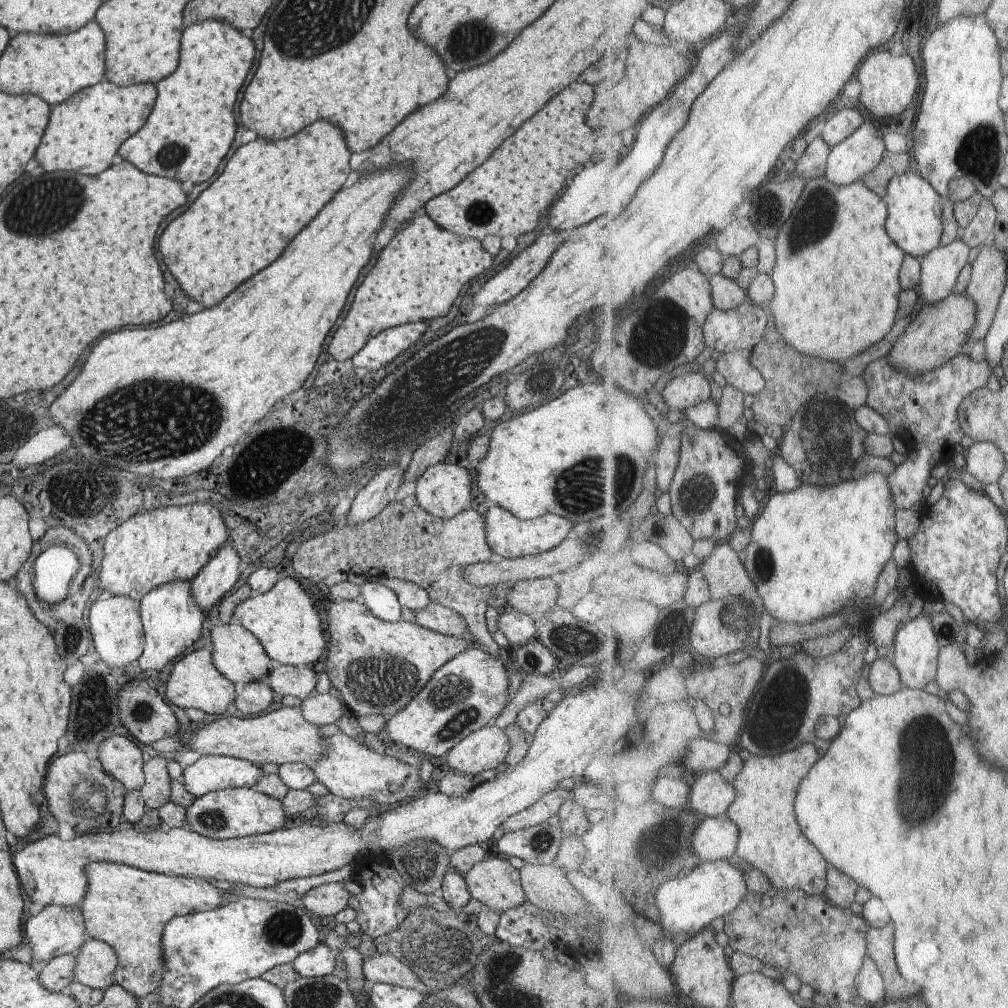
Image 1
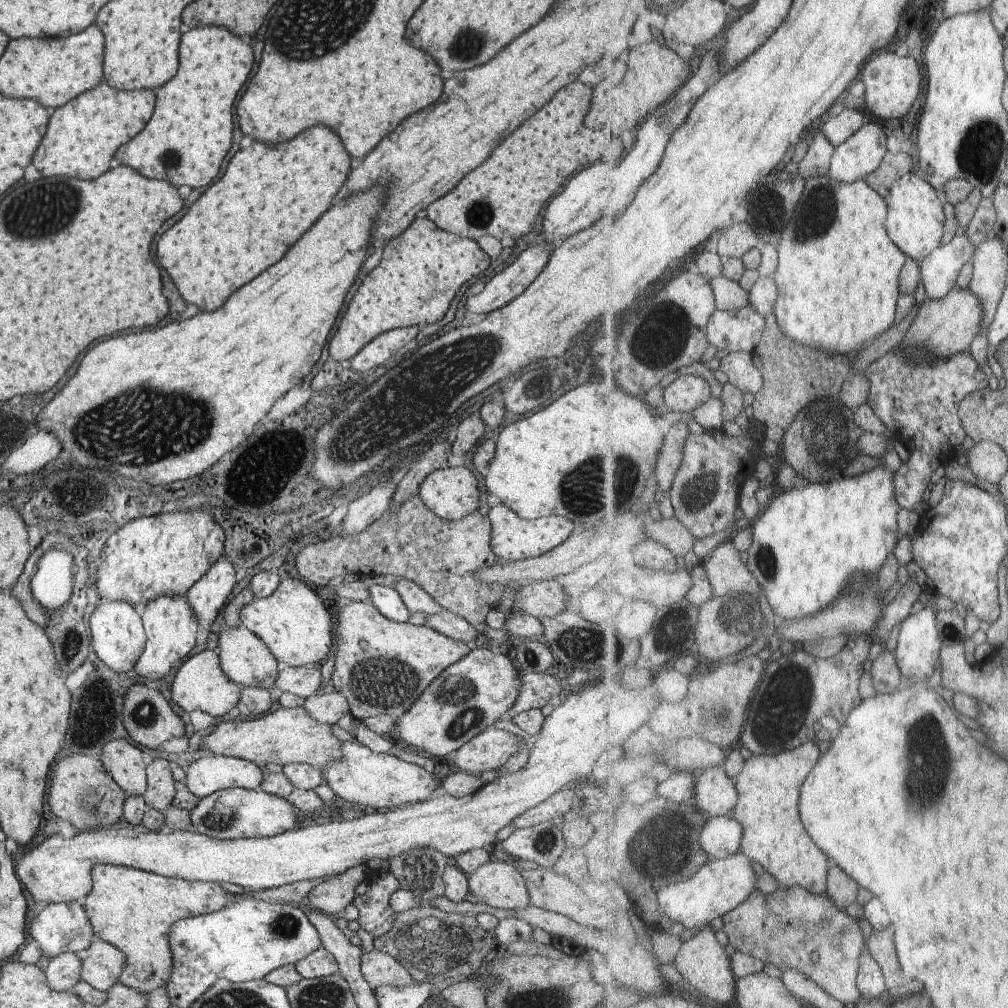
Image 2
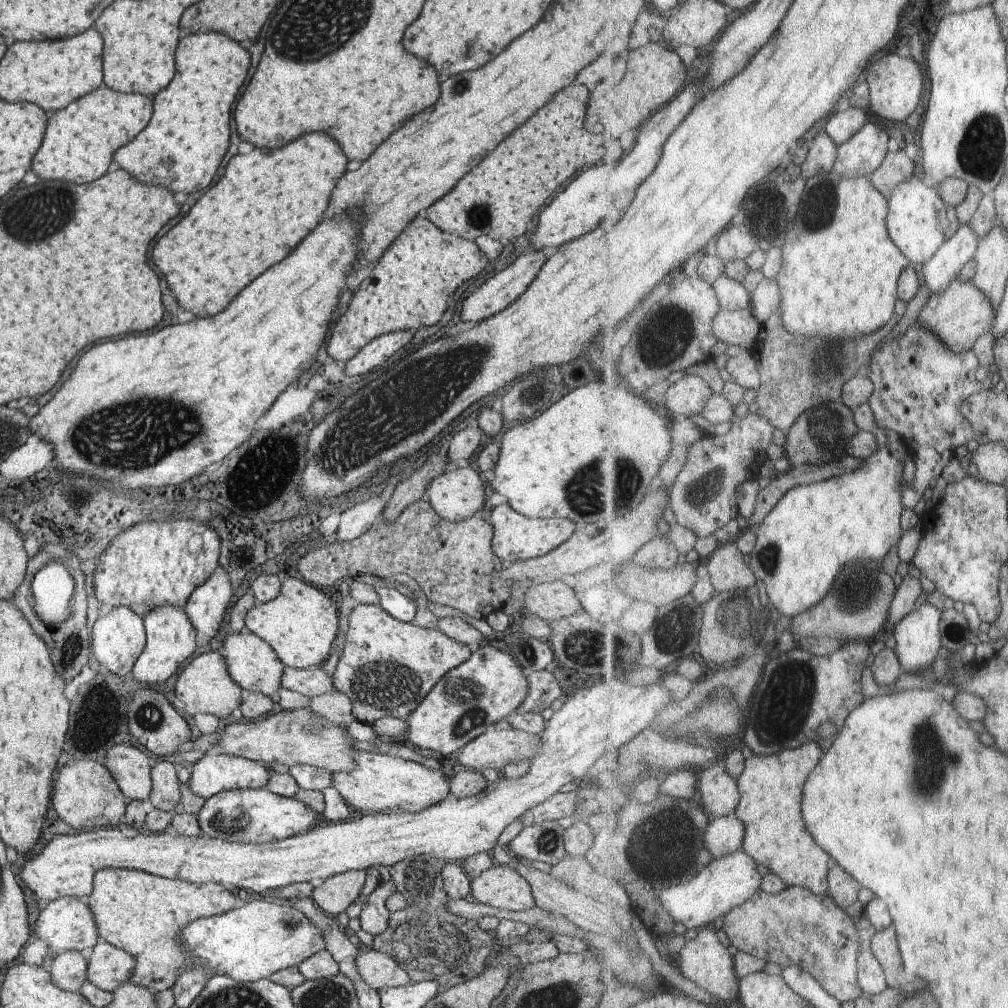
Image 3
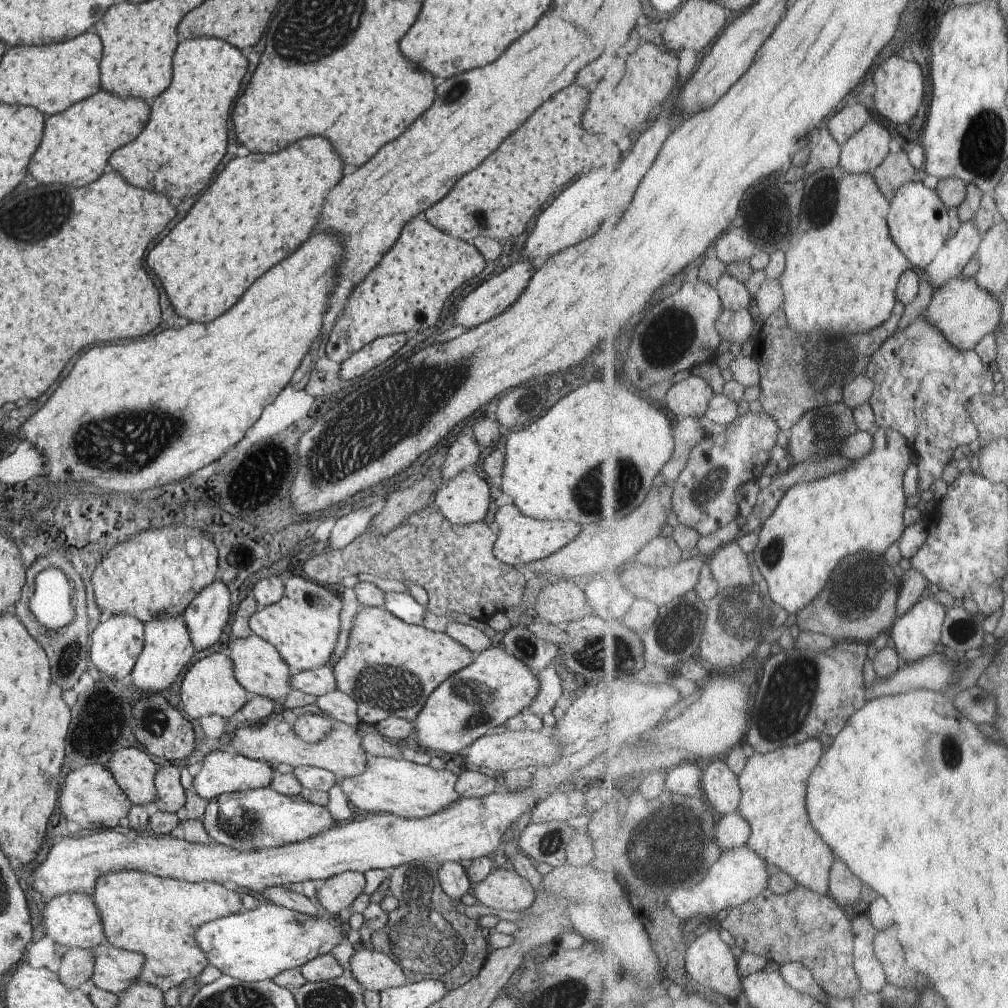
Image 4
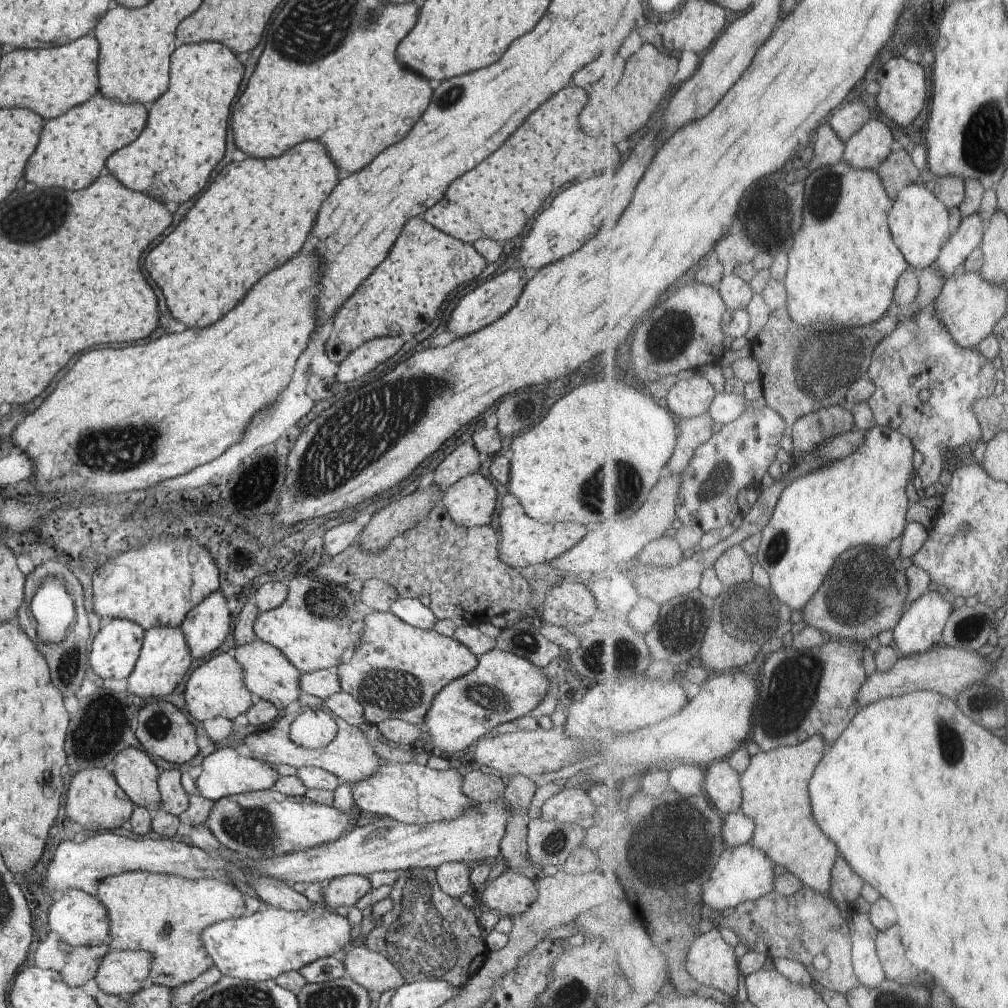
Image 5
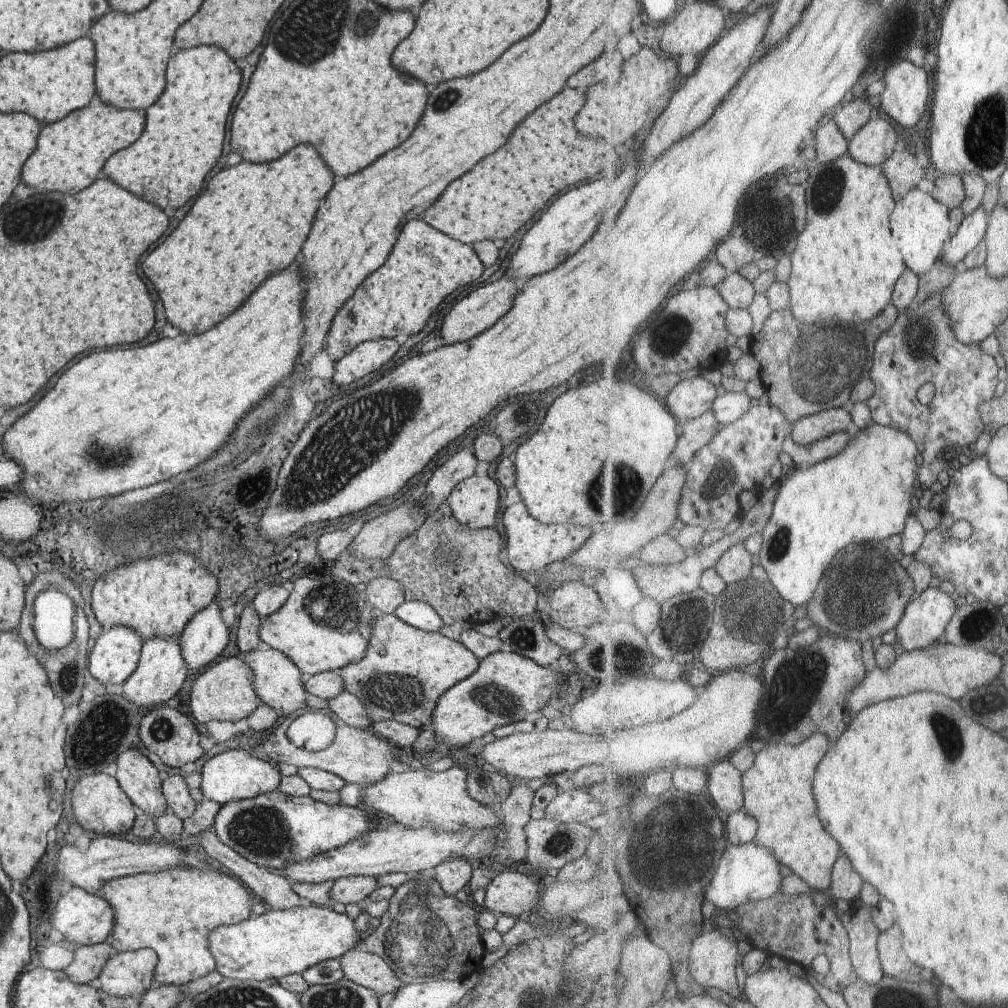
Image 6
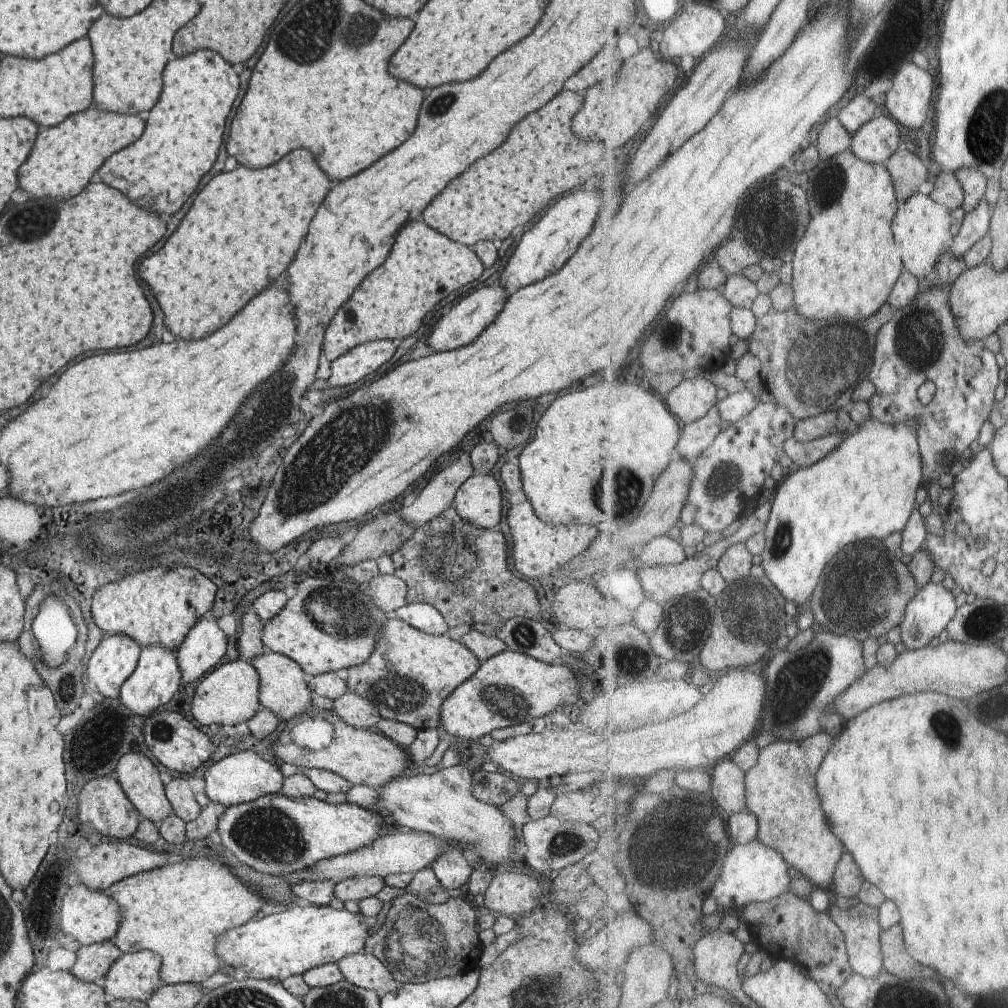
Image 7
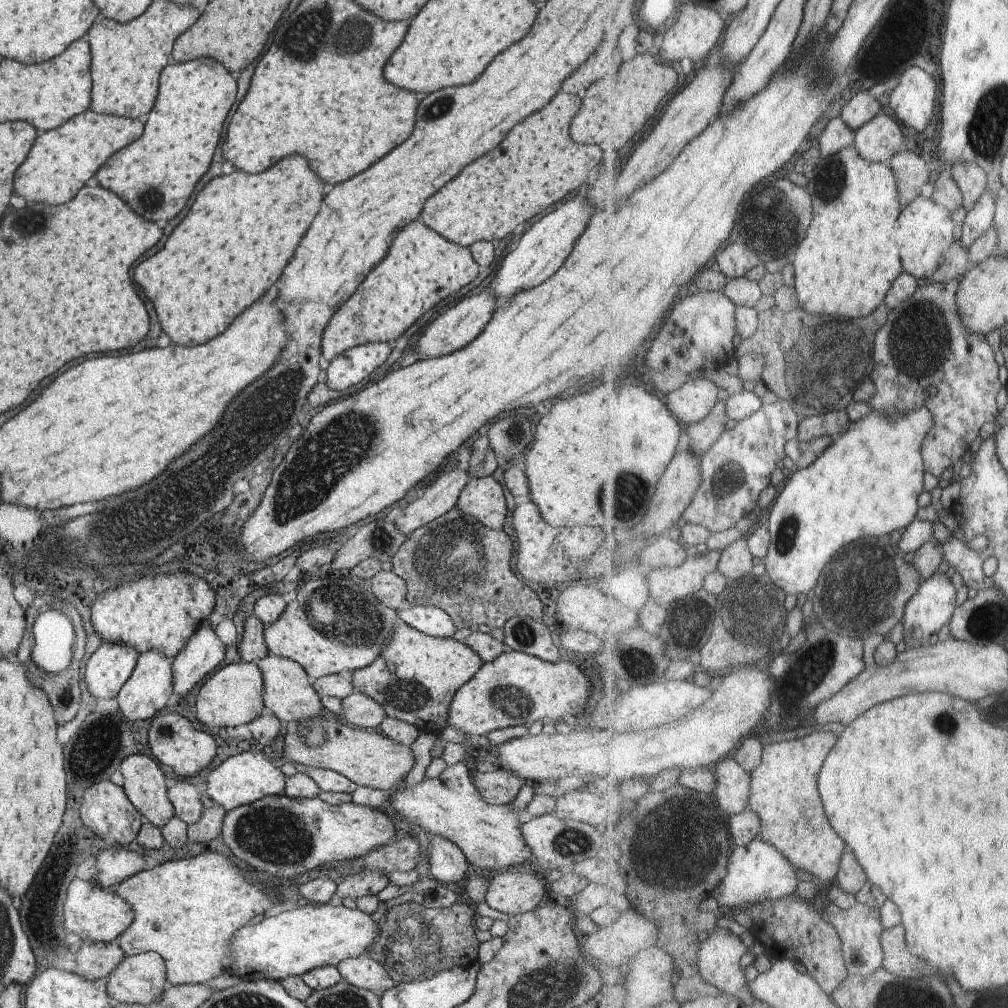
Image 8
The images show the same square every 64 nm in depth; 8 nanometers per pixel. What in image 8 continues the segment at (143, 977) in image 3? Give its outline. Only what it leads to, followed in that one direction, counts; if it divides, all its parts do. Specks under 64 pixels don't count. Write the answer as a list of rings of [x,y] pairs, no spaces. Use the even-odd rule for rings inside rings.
[[[207,850],[197,856],[173,859],[138,871],[114,886],[114,892],[131,904],[135,912],[132,924],[117,938],[125,956],[157,952],[164,959],[167,982],[173,986],[205,984],[231,969],[233,934],[245,927],[254,916],[264,915],[274,904],[283,902],[287,890],[275,887],[272,883],[257,882],[254,876],[240,869],[220,852]]]

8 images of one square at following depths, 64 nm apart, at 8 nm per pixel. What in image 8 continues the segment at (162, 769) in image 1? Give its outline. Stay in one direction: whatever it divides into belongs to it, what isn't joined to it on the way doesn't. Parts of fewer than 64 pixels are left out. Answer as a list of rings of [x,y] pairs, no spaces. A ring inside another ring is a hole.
[[[179,780],[167,789],[167,795],[173,804],[175,816],[183,820],[187,825],[193,825],[200,820],[204,808],[200,803],[201,791],[195,782]]]

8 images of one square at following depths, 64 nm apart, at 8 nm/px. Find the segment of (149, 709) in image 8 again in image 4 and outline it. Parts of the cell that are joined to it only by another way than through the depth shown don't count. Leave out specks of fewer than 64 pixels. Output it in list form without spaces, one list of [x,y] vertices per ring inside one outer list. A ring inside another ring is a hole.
[[[182,614],[159,615],[145,623],[144,646],[132,670],[132,686],[143,694],[158,693],[170,688],[178,674],[188,666],[196,650]]]

